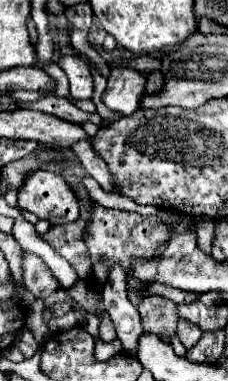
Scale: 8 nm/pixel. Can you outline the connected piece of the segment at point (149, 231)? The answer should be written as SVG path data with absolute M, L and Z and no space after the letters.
M92 206L92 214L90 214L90 222L86 226L86 246L88 246L88 252L90 252L90 260L92 260L92 276L90 276L90 284L102 292L106 280L108 280L108 274L110 274L110 268L114 264L120 264L124 270L126 270L126 278L128 278L128 300L132 304L140 304L144 300L142 292L148 290L148 286L152 282L144 282L144 280L138 280L134 276L130 276L130 270L132 270L132 264L140 258L154 258L154 252L160 248L160 244L164 244L168 240L168 228L156 220L156 218L146 218L146 216L140 216L136 212L124 212L124 210L114 210L114 208L102 208L102 206Z

